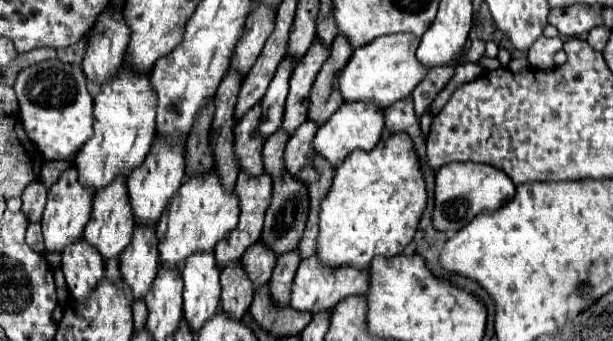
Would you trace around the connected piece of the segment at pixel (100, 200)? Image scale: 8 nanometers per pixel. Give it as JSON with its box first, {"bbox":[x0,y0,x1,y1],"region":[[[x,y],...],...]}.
{"bbox":[83,176,135,260],"region":[[[119,176],[103,190],[97,190],[95,200],[93,200],[91,218],[89,218],[89,224],[85,226],[83,238],[89,244],[93,244],[105,260],[109,260],[109,258],[117,258],[125,250],[125,246],[129,244],[129,240],[133,236],[133,228],[135,228],[135,218],[133,218],[133,210],[129,206],[129,198],[127,198],[125,178]]]}

